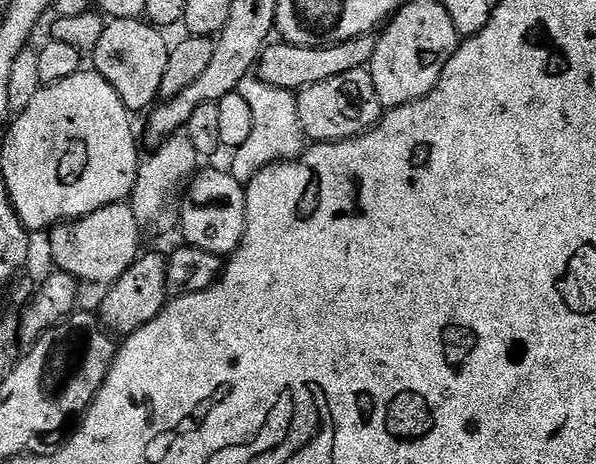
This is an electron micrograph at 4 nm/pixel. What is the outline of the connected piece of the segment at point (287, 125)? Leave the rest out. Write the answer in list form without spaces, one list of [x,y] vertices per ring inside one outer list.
[[[258,79],[248,80],[245,89],[249,107],[253,107],[255,130],[253,135],[249,135],[249,143],[245,143],[237,151],[237,157],[243,160],[243,165],[230,166],[229,172],[236,180],[250,183],[260,169],[302,157],[305,152],[305,138],[299,122],[299,102],[292,90],[278,89]]]

